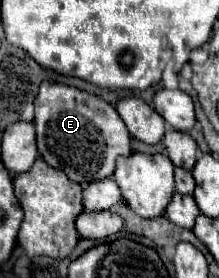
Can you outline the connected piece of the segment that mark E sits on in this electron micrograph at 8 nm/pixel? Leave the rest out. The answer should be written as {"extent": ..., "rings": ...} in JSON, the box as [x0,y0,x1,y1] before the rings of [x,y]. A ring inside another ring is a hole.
{"extent":[35,81,131,185],"rings":[[[43,81],[35,99],[35,119],[39,155],[55,169],[61,169],[79,185],[99,181],[115,171],[115,159],[131,153],[131,135],[115,107],[97,95]]]}

